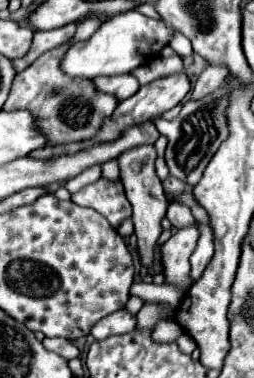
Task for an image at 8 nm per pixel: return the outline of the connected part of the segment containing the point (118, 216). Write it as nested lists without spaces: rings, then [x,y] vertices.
[[[97,180],[77,194],[71,196],[71,200],[79,206],[93,208],[99,214],[103,214],[113,228],[119,228],[119,224],[131,216],[131,204],[125,198],[125,190],[121,182],[113,180]]]

